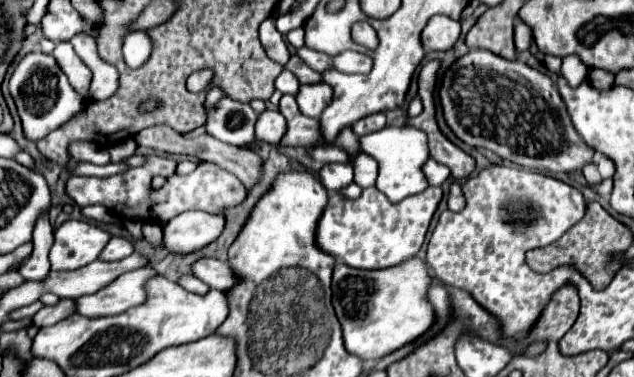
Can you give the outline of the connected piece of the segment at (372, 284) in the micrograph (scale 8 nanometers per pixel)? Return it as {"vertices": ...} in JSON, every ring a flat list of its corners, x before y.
{"vertices":[[420,257,376,271,336,263,332,273,332,305,342,325,346,349,364,361,378,361,428,333,436,321,436,311,428,301,430,287,432,275]]}

